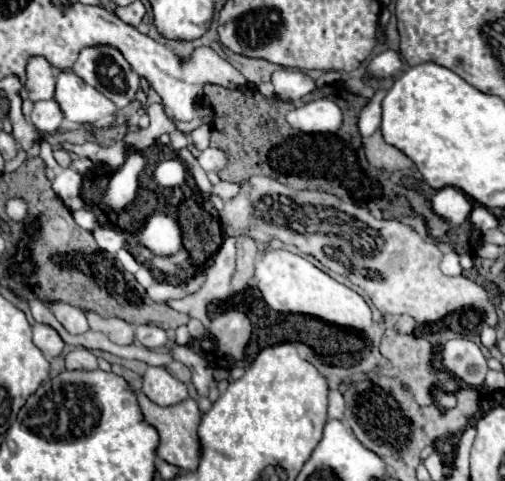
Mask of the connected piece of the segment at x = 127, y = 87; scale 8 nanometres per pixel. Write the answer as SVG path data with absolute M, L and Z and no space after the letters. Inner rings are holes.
M109 45L81 49L73 71L117 107L127 107L139 87L137 73L131 69L127 59Z

